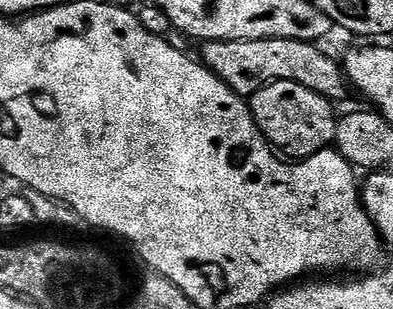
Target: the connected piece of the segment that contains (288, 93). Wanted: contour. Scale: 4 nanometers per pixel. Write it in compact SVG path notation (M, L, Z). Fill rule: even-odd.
M278 81L249 99L251 114L268 143L291 159L306 159L328 148L335 139L336 106L301 83Z

